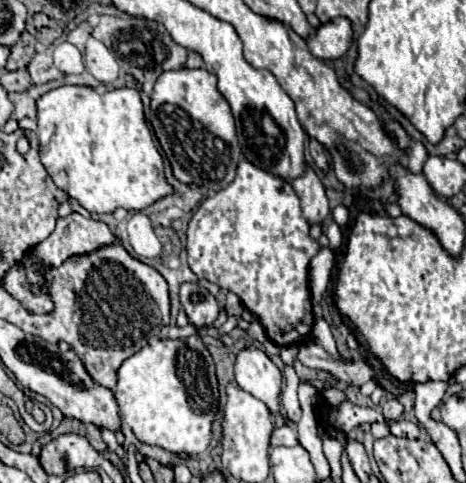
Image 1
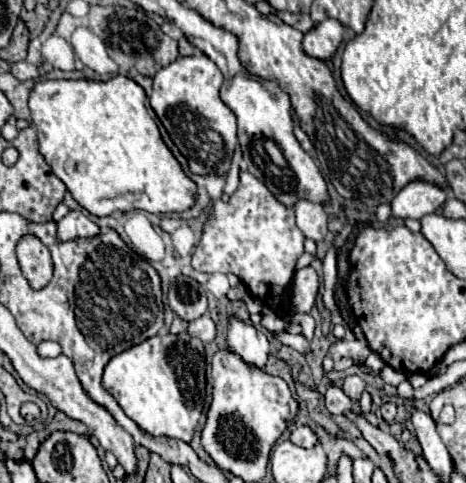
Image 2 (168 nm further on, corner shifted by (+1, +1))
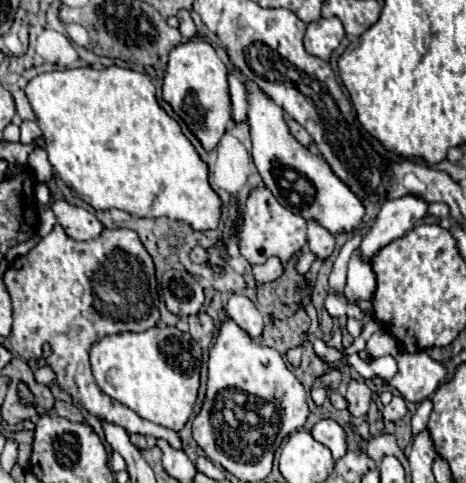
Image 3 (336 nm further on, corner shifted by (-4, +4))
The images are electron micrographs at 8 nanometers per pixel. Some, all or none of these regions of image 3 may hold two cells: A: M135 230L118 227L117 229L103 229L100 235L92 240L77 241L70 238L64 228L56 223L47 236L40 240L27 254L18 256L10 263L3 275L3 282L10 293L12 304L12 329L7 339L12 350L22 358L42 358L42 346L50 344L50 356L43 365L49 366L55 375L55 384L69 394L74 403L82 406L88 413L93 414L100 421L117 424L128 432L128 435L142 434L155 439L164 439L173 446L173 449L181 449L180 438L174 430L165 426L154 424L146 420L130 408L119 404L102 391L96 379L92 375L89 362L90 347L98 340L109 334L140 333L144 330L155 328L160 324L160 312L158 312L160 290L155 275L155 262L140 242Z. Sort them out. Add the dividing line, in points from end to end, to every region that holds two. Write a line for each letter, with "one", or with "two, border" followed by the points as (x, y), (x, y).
A: one

